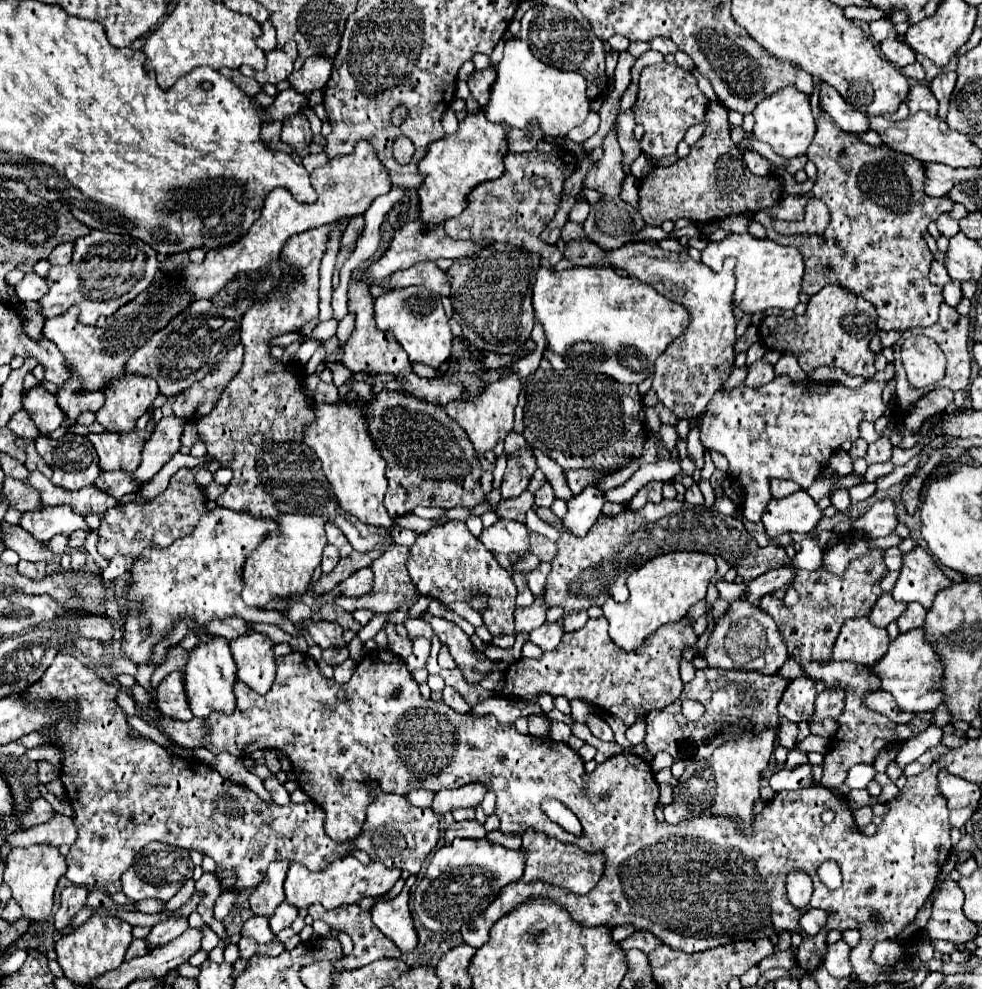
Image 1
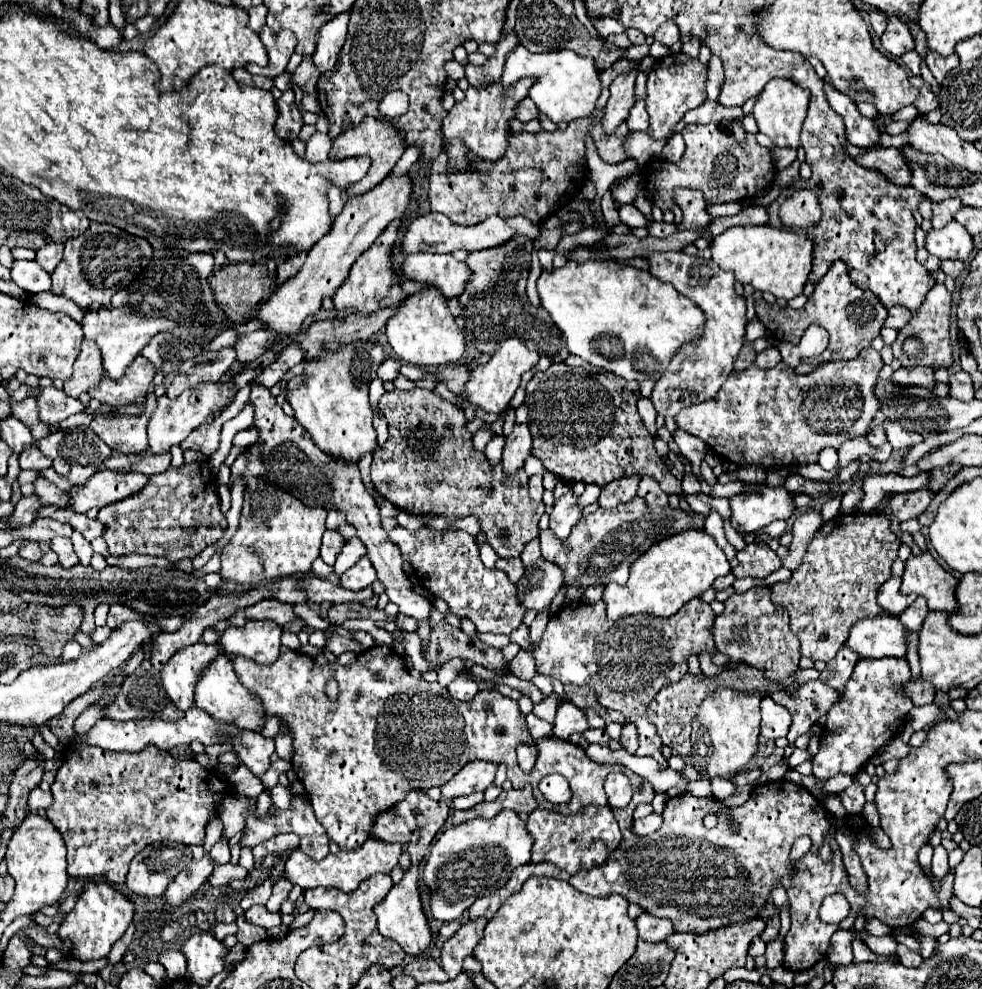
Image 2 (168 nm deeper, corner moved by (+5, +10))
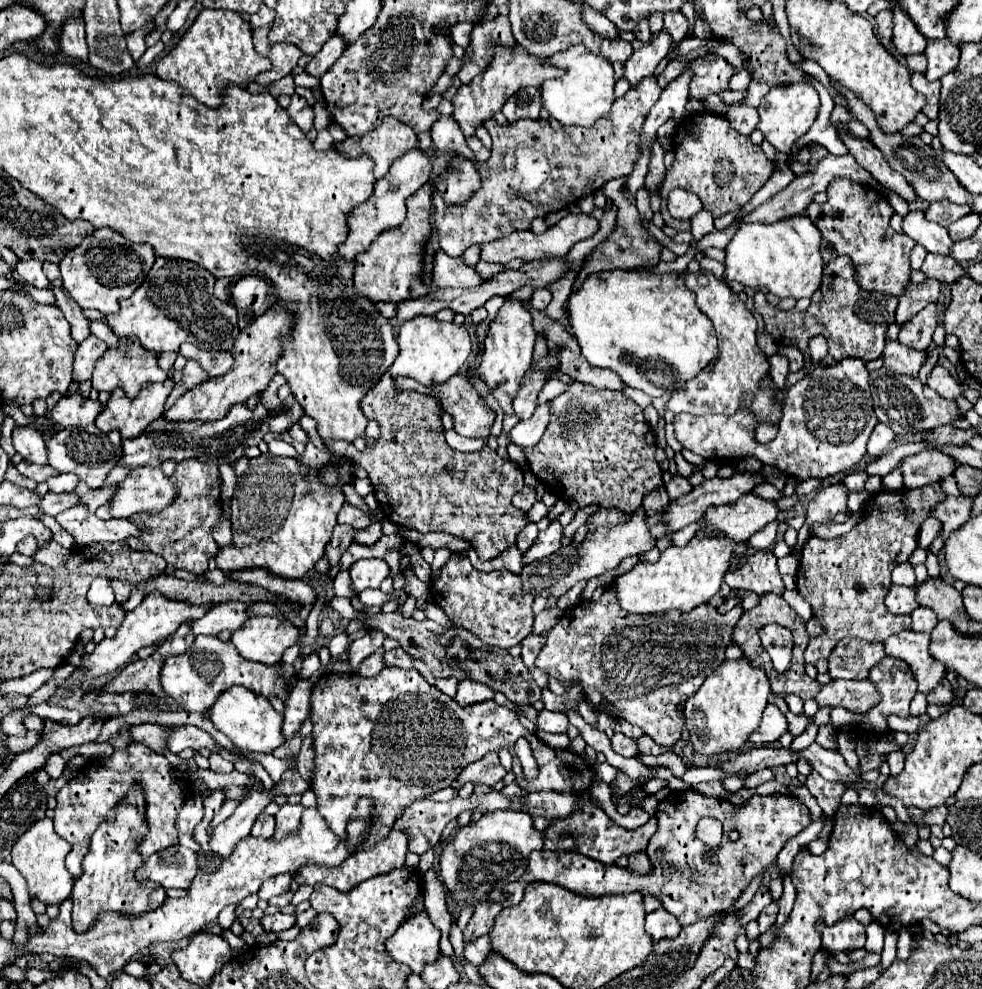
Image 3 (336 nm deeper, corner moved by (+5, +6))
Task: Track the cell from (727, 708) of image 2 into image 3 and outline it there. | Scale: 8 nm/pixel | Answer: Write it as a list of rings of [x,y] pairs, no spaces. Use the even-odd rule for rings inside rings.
[[[746,658],[740,660],[724,660],[710,678],[704,680],[704,684],[700,686],[700,690],[690,696],[686,700],[686,728],[690,732],[690,744],[696,752],[698,758],[720,758],[724,754],[730,754],[734,750],[740,750],[750,734],[760,726],[762,720],[762,712],[768,704],[768,694],[770,694],[770,684],[766,674],[762,672],[762,668],[754,668],[750,666],[750,662]]]

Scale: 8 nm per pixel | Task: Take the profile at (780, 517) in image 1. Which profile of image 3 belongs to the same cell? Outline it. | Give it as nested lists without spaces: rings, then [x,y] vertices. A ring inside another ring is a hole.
[[[748,492],[732,504],[708,508],[704,520],[714,526],[714,530],[726,532],[726,538],[746,542],[754,532],[774,522],[778,512],[780,510],[774,500],[764,500],[754,492]]]

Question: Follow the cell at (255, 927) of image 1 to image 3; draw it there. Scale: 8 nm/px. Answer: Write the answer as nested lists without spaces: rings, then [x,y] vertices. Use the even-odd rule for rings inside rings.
[[[274,914],[274,916],[262,916],[262,926],[266,932],[282,932],[282,930],[288,930],[294,926],[296,922],[296,916],[290,916],[290,914]]]

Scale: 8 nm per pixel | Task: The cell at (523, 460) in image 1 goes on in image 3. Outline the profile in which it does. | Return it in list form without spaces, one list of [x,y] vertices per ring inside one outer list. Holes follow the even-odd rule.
[[[538,406],[536,412],[532,414],[532,418],[520,420],[520,422],[508,432],[508,436],[510,436],[510,440],[512,440],[516,446],[528,448],[528,446],[540,442],[548,420],[550,420],[548,406]]]

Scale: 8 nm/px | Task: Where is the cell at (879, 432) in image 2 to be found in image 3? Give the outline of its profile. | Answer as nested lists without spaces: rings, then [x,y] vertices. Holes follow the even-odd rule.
[[[878,424],[874,428],[874,432],[870,434],[870,440],[868,440],[868,454],[874,456],[874,458],[880,458],[884,454],[888,454],[888,448],[890,444],[894,442],[894,432],[890,430],[890,426],[886,424]]]

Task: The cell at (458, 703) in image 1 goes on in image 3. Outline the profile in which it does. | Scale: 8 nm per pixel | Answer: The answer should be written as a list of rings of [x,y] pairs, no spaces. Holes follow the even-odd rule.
[[[462,680],[458,684],[458,692],[454,696],[454,700],[460,706],[470,706],[482,700],[490,700],[494,696],[494,692],[490,688],[486,688],[486,684],[478,684],[476,680]]]

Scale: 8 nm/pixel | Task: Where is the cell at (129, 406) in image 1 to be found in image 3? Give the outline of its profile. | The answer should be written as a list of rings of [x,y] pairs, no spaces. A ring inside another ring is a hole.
[[[120,340],[118,350],[108,350],[98,360],[94,374],[92,374],[92,388],[96,388],[98,392],[108,392],[108,394],[112,394],[116,388],[122,388],[128,398],[136,398],[140,388],[146,382],[164,382],[166,378],[168,378],[168,374],[158,368],[154,354],[140,348],[140,344],[136,340]]]

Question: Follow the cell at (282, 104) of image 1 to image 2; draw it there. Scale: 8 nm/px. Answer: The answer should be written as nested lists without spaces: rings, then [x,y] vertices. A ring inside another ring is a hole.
[[[306,56],[292,74],[292,86],[300,86],[300,88],[304,88],[306,94],[312,94],[316,90],[318,78],[320,78],[320,72],[318,72],[318,68],[314,68],[312,56]]]

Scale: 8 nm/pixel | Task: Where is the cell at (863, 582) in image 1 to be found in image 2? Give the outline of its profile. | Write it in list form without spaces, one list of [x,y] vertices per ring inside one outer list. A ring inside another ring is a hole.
[[[842,514],[816,532],[790,582],[772,586],[772,602],[788,610],[790,628],[800,636],[802,656],[830,662],[858,620],[888,614],[878,606],[876,594],[892,576],[890,568],[900,544],[882,514]]]

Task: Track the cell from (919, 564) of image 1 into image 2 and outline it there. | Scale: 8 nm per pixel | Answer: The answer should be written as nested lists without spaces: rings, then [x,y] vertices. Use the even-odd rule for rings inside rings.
[[[924,552],[920,556],[910,556],[906,560],[906,570],[902,576],[900,592],[924,596],[930,610],[954,612],[958,610],[956,602],[958,578],[948,574],[932,554]]]

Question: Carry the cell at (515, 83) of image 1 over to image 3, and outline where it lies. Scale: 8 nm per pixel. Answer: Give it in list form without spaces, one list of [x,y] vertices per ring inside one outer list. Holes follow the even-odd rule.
[[[578,46],[550,56],[548,62],[556,68],[562,68],[564,76],[546,80],[546,84],[542,84],[542,108],[548,110],[548,114],[562,126],[590,126],[610,110],[610,104],[614,102],[614,70],[604,56],[592,54],[590,50]]]

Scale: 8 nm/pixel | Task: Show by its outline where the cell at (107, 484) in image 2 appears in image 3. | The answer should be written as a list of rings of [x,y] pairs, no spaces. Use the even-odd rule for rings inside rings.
[[[134,468],[110,498],[110,514],[128,518],[138,512],[160,512],[174,500],[174,484],[160,468]]]

